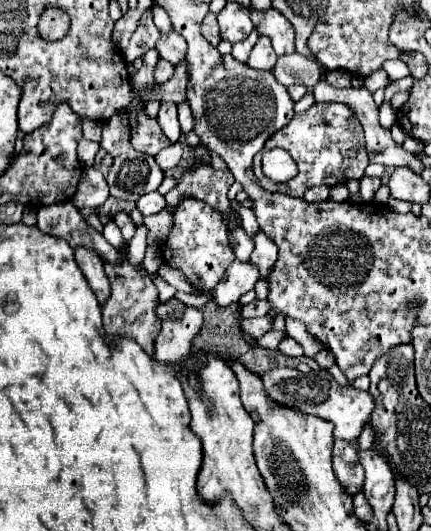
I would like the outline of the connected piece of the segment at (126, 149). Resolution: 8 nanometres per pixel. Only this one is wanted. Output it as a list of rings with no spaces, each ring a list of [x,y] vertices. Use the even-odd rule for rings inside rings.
[[[122,111],[118,115],[114,115],[114,119],[106,121],[102,126],[102,147],[112,155],[114,163],[110,167],[110,173],[108,173],[108,185],[110,185],[110,195],[116,197],[116,199],[122,199],[122,201],[138,201],[140,193],[134,193],[132,189],[140,183],[144,183],[144,191],[150,193],[150,191],[156,191],[164,179],[164,173],[162,169],[158,167],[156,159],[150,155],[142,155],[140,151],[134,151],[132,143],[130,143],[130,121],[128,119],[122,119]],[[126,133],[126,137],[122,135]]]

